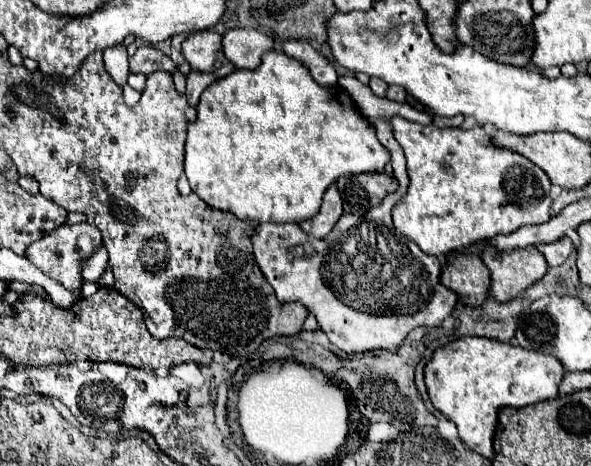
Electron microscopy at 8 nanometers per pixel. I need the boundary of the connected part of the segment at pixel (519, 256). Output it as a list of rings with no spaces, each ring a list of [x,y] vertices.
[[[486,247],[480,257],[491,271],[491,295],[497,301],[511,301],[519,297],[521,291],[543,279],[549,269],[547,261],[535,247],[505,253]]]

